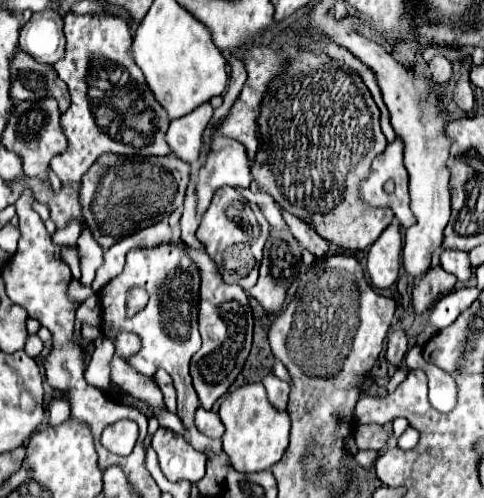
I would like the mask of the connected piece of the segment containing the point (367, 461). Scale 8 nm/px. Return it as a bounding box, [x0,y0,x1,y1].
[357,450,379,468]

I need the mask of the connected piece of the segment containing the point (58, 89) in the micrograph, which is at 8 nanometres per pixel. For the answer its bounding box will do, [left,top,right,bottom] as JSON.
[11,50,69,110]

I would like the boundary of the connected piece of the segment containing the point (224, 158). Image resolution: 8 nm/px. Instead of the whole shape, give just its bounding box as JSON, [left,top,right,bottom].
[197,134,251,216]

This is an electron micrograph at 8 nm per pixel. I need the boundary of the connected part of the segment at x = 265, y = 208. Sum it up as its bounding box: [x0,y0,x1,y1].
[239,190,287,230]

